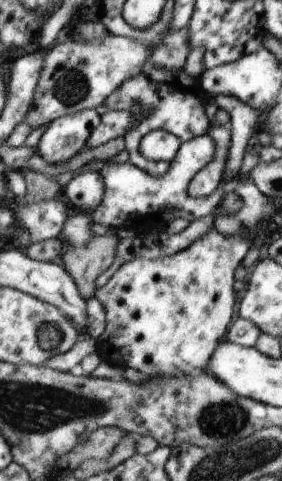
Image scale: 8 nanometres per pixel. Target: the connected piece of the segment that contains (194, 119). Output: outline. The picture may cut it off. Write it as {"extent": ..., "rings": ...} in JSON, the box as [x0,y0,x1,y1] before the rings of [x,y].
{"extent":[103,58,208,180],"rings":[[[151,58],[146,61],[140,75],[126,79],[118,89],[108,96],[103,105],[110,111],[130,111],[133,103],[138,103],[142,110],[150,107],[150,115],[146,119],[142,119],[142,122],[135,129],[124,135],[124,149],[130,153],[129,162],[136,167],[140,167],[146,173],[154,175],[157,180],[161,180],[168,173],[171,162],[152,161],[144,156],[141,150],[142,140],[148,133],[156,130],[166,130],[168,133],[173,133],[183,142],[192,141],[192,139],[206,134],[208,121],[206,121],[206,115],[204,115],[204,103],[202,103],[200,97],[204,97],[204,93],[200,91],[200,74],[190,76],[184,71],[183,67],[176,69],[176,71],[168,71],[168,69],[152,65]]]}

